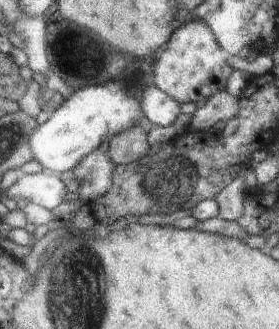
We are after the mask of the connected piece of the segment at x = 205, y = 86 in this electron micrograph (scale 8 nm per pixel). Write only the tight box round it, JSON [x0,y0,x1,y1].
[155,19,233,105]

